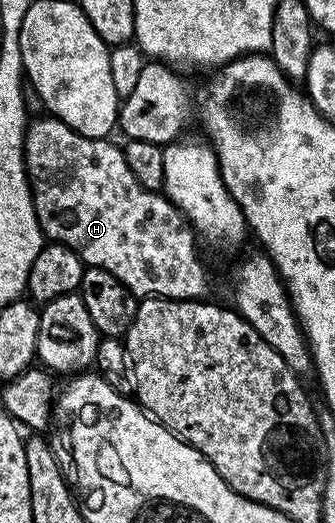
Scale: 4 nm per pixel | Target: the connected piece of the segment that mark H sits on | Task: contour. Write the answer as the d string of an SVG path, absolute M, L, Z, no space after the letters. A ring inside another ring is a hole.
M45 117L25 129L25 172L33 189L33 204L41 233L46 240L71 248L86 267L107 269L119 277L138 297L204 300L209 291L209 275L197 252L198 240L181 210L161 191L148 191L127 169L124 150L108 138L88 139L73 131L62 119Z

